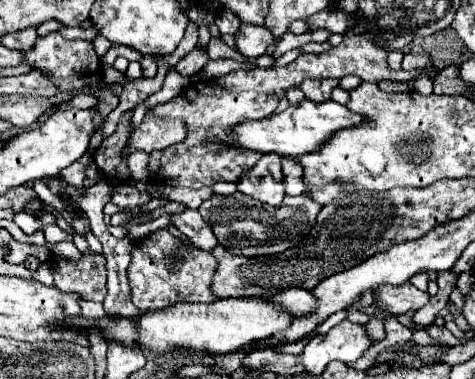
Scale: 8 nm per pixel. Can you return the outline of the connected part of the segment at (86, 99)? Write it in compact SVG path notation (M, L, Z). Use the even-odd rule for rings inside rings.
M79 94L71 102L65 102L65 106L61 106L61 108L63 110L65 108L89 108L89 106L95 106L97 102L99 102L99 98L93 94Z

